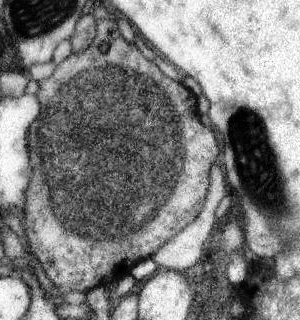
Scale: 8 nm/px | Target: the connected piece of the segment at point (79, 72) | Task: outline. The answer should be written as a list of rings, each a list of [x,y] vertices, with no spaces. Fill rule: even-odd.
[[[96,19],[95,35],[91,43],[79,53],[71,53],[71,55],[54,67],[49,78],[39,80],[37,83],[40,89],[35,95],[40,103],[40,112],[29,124],[26,133],[27,149],[30,152],[29,165],[31,177],[25,190],[25,203],[21,218],[25,231],[25,240],[31,253],[41,263],[44,274],[60,293],[70,292],[70,290],[87,292],[100,285],[106,286],[108,282],[119,280],[129,274],[130,267],[133,264],[136,264],[139,260],[151,257],[158,248],[165,242],[168,242],[174,235],[177,235],[178,232],[198,216],[207,193],[209,166],[215,162],[214,158],[216,158],[219,151],[219,137],[215,135],[213,128],[204,126],[200,122],[196,96],[180,82],[164,76],[152,62],[148,62],[140,51],[136,49],[134,43],[128,43],[124,40],[116,27],[115,19]],[[100,42],[108,42],[108,49],[105,53],[98,50]],[[122,144],[132,144],[132,150],[134,150],[134,144],[148,144],[148,146],[152,146],[152,152],[154,152],[154,148],[156,148],[156,152],[154,152],[154,156],[150,160],[148,158],[140,160],[140,156],[136,154],[136,156],[128,158],[128,162],[126,162],[126,148],[122,148]]]

